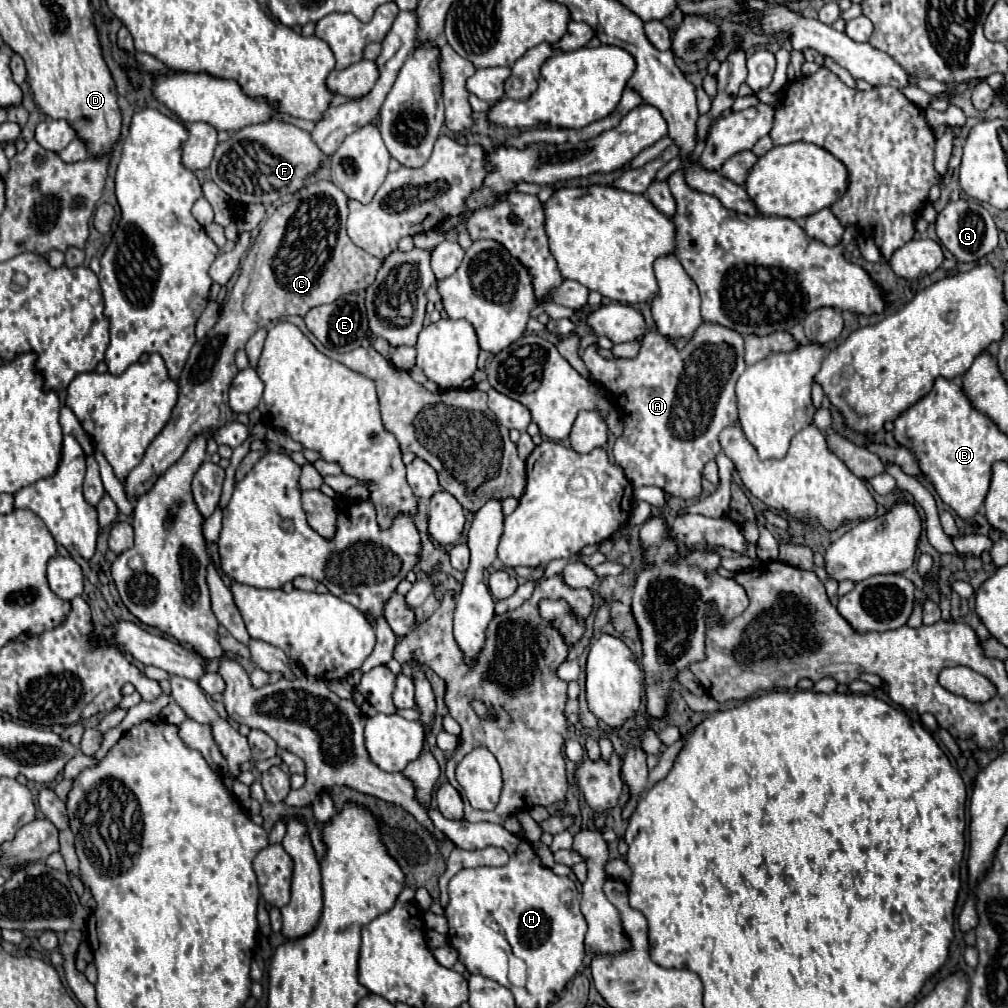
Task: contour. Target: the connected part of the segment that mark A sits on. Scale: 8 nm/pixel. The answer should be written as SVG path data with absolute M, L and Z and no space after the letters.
M703 323L685 349L677 351L665 337L649 331L641 341L641 351L635 359L607 361L599 355L597 343L583 351L583 363L591 371L591 377L603 383L611 393L619 393L623 407L625 431L615 441L613 457L623 467L633 487L657 485L665 493L681 499L693 499L701 493L701 471L707 461L715 459L721 451L719 433L725 427L737 423L735 405L735 383L745 371L745 341L733 329Z

